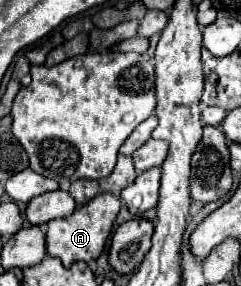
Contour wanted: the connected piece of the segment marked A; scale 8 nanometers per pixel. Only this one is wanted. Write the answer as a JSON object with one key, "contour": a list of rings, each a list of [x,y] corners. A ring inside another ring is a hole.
{"contour":[[[102,193],[98,197],[94,197],[92,201],[88,201],[86,205],[78,207],[70,217],[62,217],[62,219],[52,219],[48,223],[48,233],[46,233],[46,251],[52,257],[58,257],[62,261],[64,267],[76,263],[76,261],[92,261],[98,259],[98,255],[102,253],[106,239],[110,237],[114,219],[120,211],[120,201],[116,195],[112,193]]]}

